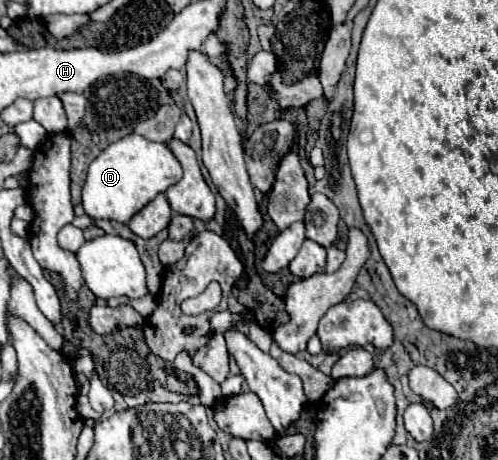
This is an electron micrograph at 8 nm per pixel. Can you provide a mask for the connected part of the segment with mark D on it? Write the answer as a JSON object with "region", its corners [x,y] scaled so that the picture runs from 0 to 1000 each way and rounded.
{"region":[[[263,289],[247,298],[243,307],[231,307],[219,320],[211,320],[203,337],[183,354],[171,402],[167,402],[167,450],[171,450],[171,463],[187,476],[223,476],[223,480],[255,485],[279,454],[287,454],[319,420],[331,420],[359,389],[363,389],[363,359],[335,311],[311,311],[291,302],[287,293]]]}

